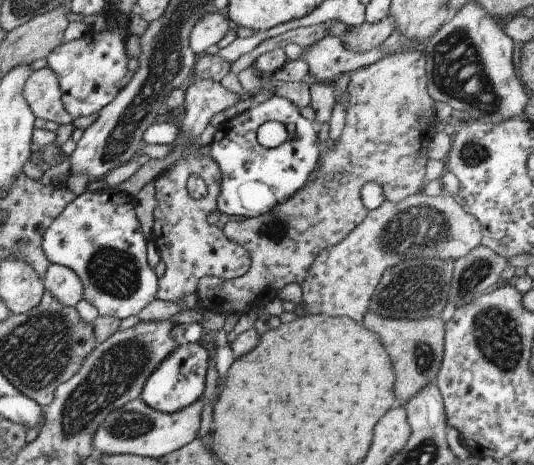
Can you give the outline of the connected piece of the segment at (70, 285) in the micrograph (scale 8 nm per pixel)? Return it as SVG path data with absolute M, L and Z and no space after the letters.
M52 263L44 278L47 291L70 306L76 306L85 298L85 284L81 276L71 268Z

